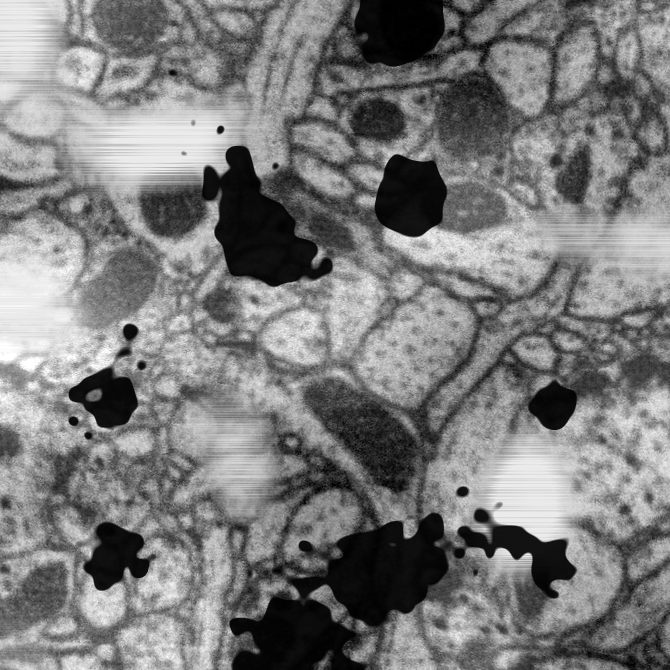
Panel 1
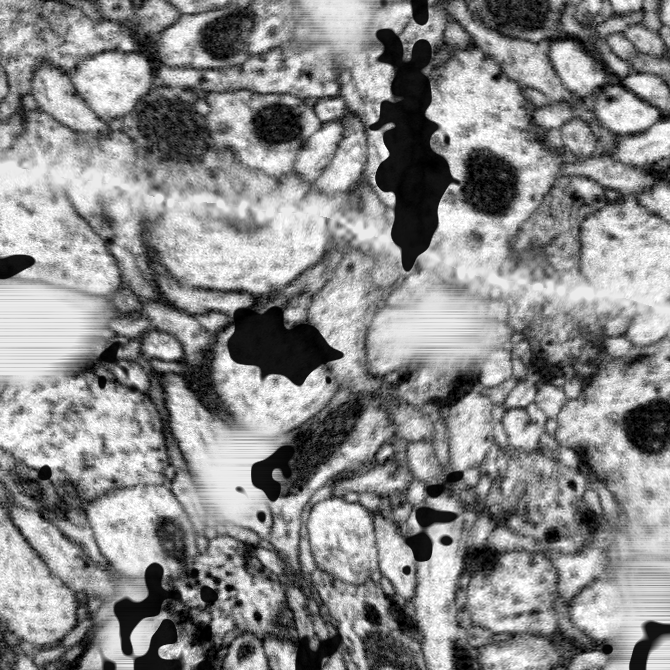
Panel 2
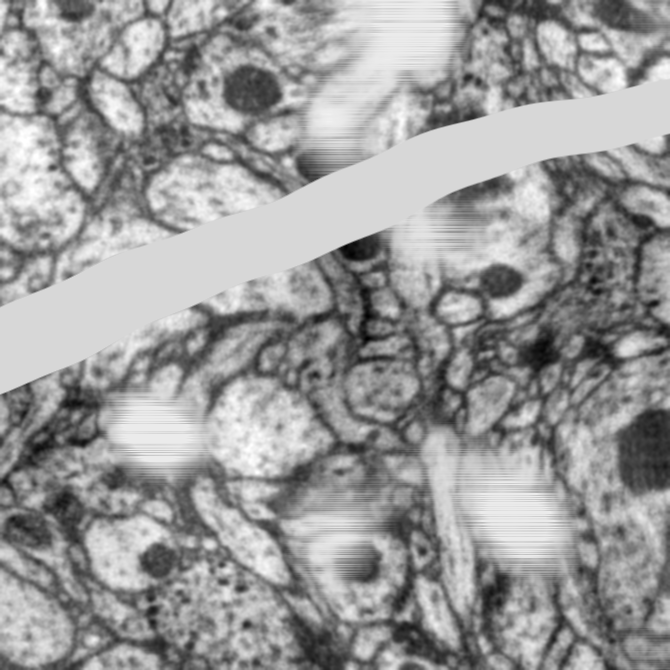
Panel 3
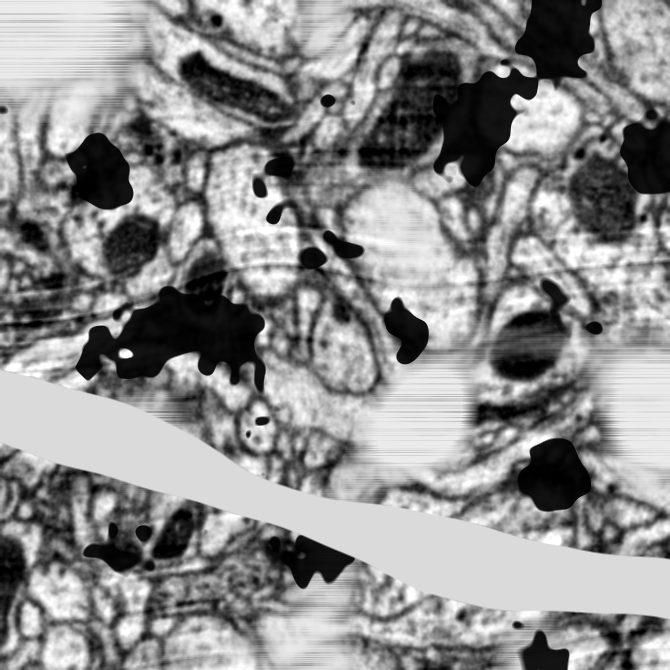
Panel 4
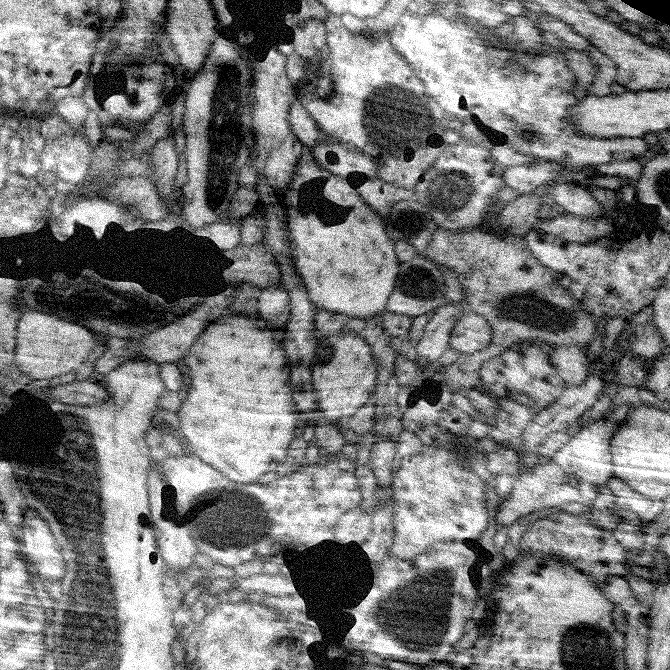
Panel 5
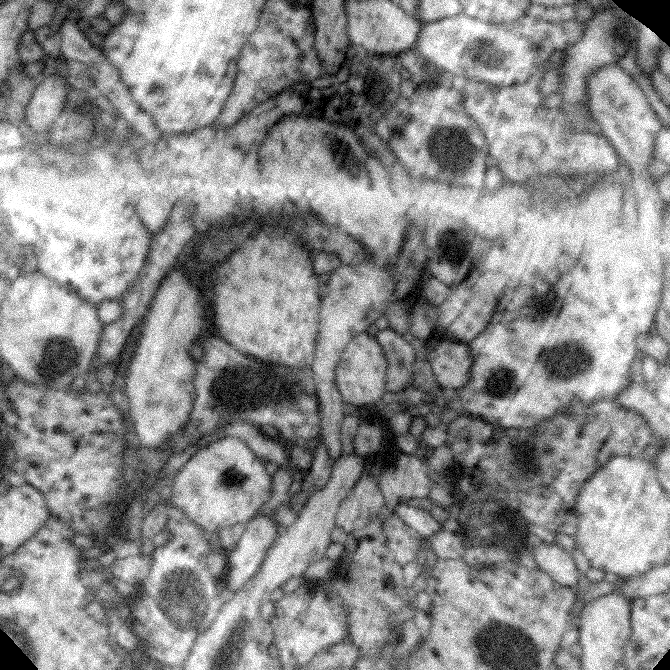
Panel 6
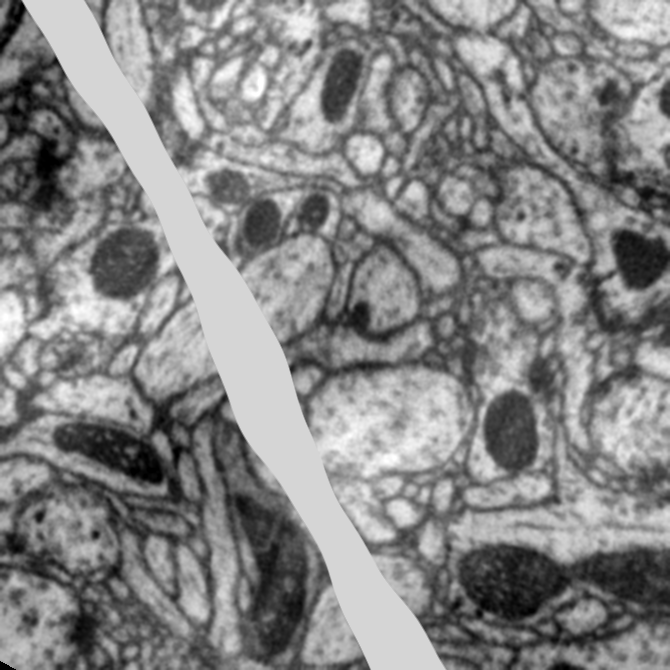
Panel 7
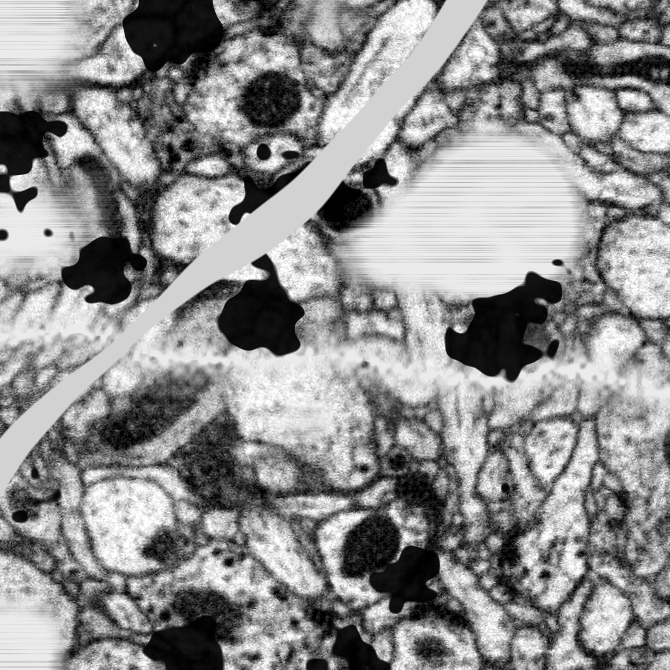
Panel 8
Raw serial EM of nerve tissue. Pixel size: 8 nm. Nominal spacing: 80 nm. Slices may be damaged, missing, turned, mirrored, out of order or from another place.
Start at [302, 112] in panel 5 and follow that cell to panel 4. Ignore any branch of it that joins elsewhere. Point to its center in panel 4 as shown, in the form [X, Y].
[197, 164]

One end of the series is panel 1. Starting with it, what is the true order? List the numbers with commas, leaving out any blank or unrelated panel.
1, 2, 6, 3, 8, 4, 7, 5

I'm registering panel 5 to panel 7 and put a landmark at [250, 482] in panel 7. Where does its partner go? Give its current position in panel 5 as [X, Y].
[212, 310]

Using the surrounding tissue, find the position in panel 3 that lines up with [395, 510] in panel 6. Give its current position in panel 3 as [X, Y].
[500, 437]

